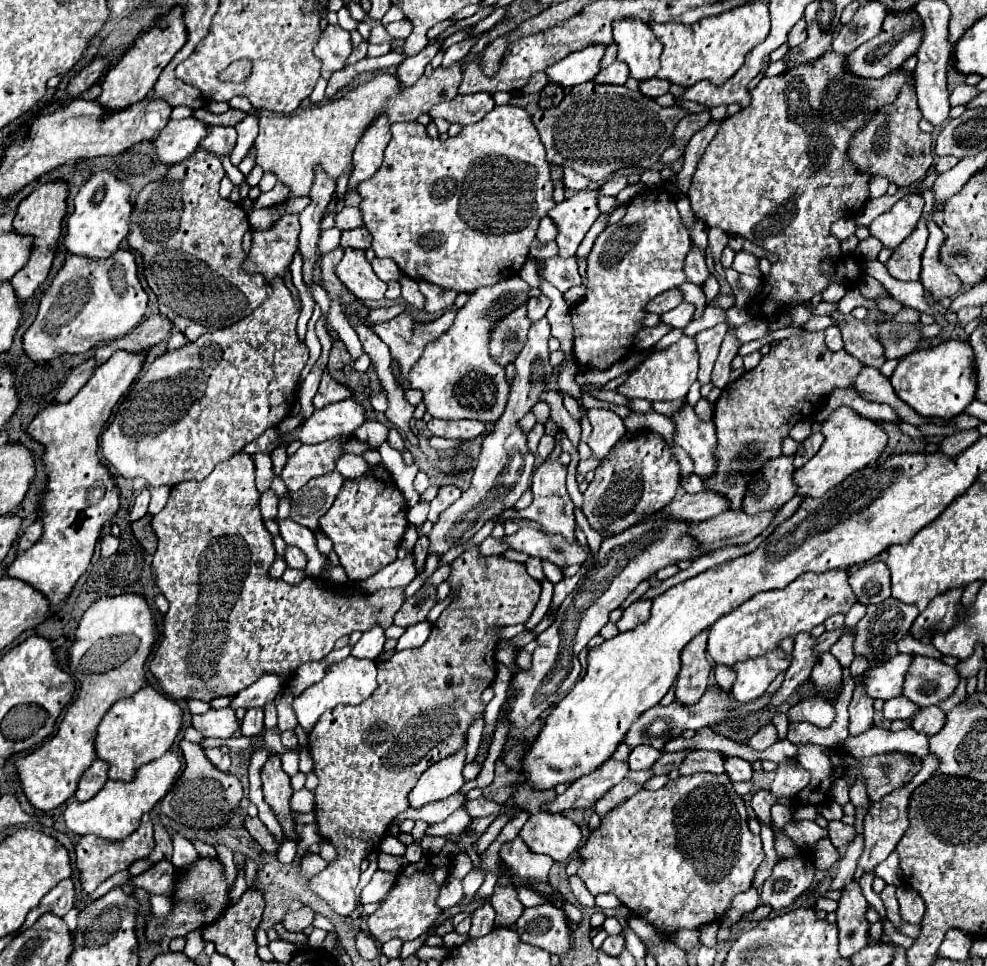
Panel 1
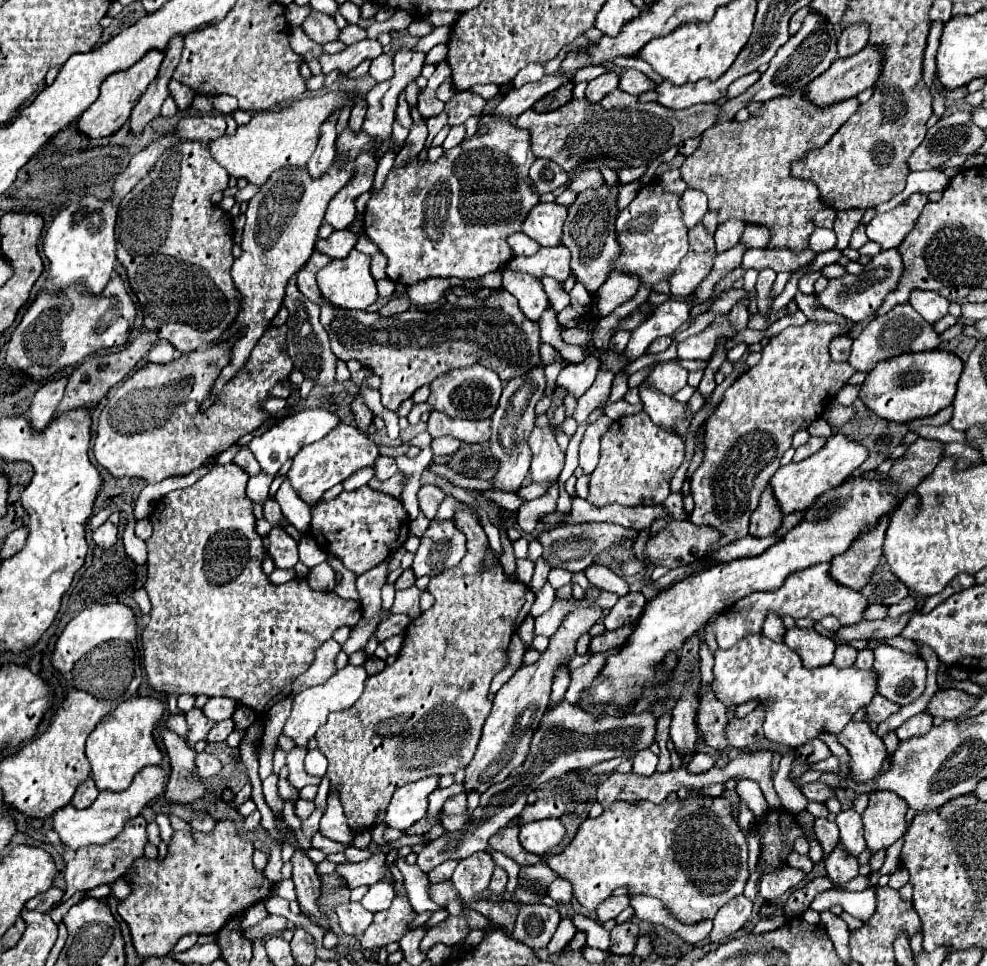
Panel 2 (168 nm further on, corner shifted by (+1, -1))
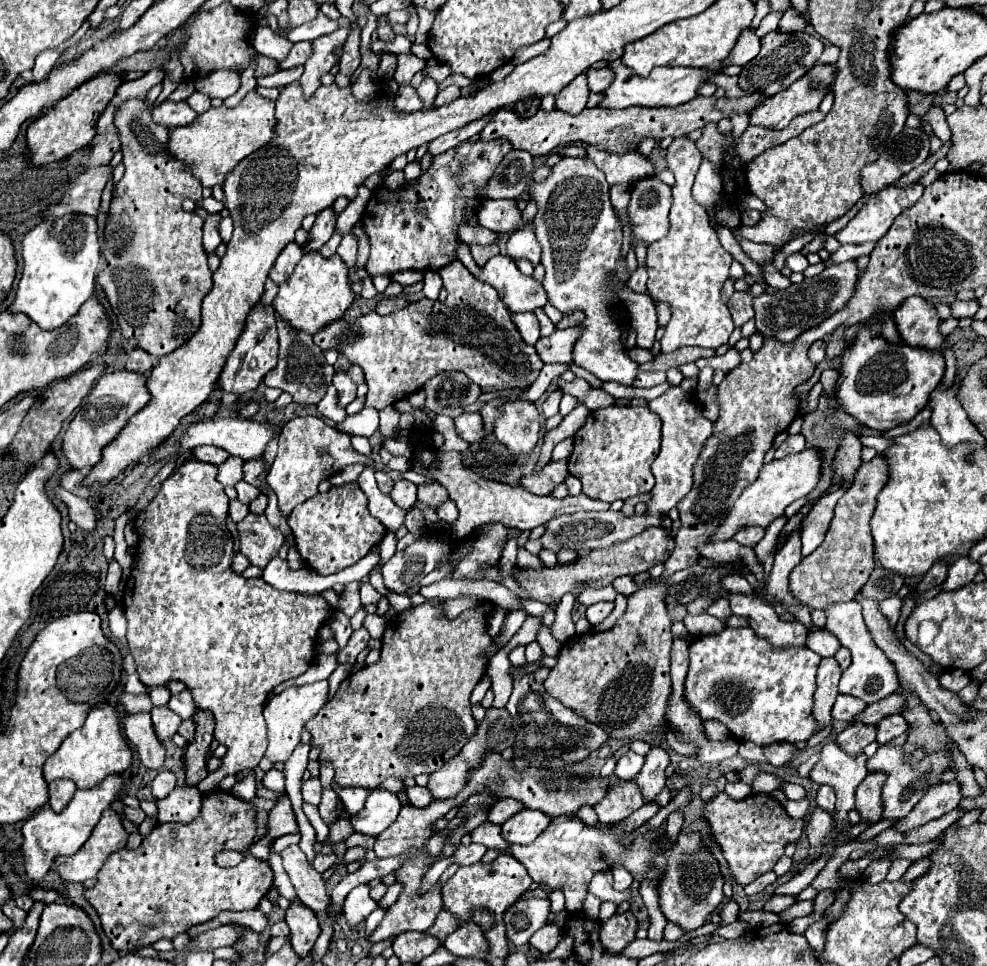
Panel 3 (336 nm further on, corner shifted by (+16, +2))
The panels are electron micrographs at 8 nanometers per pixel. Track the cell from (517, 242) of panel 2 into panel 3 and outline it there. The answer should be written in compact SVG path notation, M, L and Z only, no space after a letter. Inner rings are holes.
M462 224L462 226L458 228L458 236L460 236L460 240L466 242L468 246L472 246L472 244L490 246L490 244L494 244L494 242L498 240L498 234L488 232L488 230L484 230L484 228L480 228L480 226L468 226L468 224Z

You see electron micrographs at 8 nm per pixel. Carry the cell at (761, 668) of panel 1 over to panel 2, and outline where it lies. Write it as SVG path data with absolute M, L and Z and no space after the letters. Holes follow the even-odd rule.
M755 633L743 637L727 651L715 651L711 687L725 707L747 701L763 705L765 737L775 745L793 749L819 737L823 731L839 735L853 713L875 695L875 675L873 671L859 671L855 667L837 669L835 665L807 669L789 647L767 639L763 633Z

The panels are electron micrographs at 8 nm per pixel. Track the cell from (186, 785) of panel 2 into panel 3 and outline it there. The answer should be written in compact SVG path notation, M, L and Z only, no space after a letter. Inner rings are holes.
M148 712L126 716L124 732L126 732L128 740L138 748L138 756L144 766L148 766L148 768L162 766L162 762L166 758L166 750L158 742L156 732L152 730L152 718Z

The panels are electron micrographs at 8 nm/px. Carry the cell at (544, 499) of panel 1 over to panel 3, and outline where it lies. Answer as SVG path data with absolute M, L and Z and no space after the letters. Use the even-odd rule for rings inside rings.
M506 402L504 404L504 414L494 422L494 436L510 450L516 454L528 456L536 442L538 442L538 410L532 402Z

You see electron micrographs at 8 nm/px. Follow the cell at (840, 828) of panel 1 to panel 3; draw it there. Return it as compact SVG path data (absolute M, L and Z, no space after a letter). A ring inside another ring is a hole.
M720 792L712 798L712 802L708 802L704 816L710 822L716 842L724 850L730 872L742 886L754 882L764 872L770 872L780 860L784 846L788 842L798 842L804 830L802 818L788 816L782 804L766 794L750 794L748 798L734 802L724 792Z

